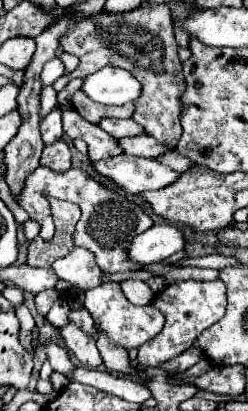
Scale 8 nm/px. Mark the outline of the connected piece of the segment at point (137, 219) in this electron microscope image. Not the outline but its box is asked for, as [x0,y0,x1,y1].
[17,167,153,273]

